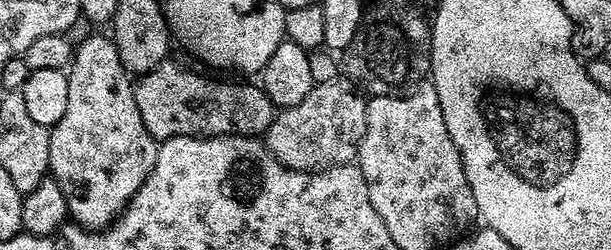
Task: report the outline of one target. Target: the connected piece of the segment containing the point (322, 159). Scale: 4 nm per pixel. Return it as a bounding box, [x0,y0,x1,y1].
[263,76,367,172]

